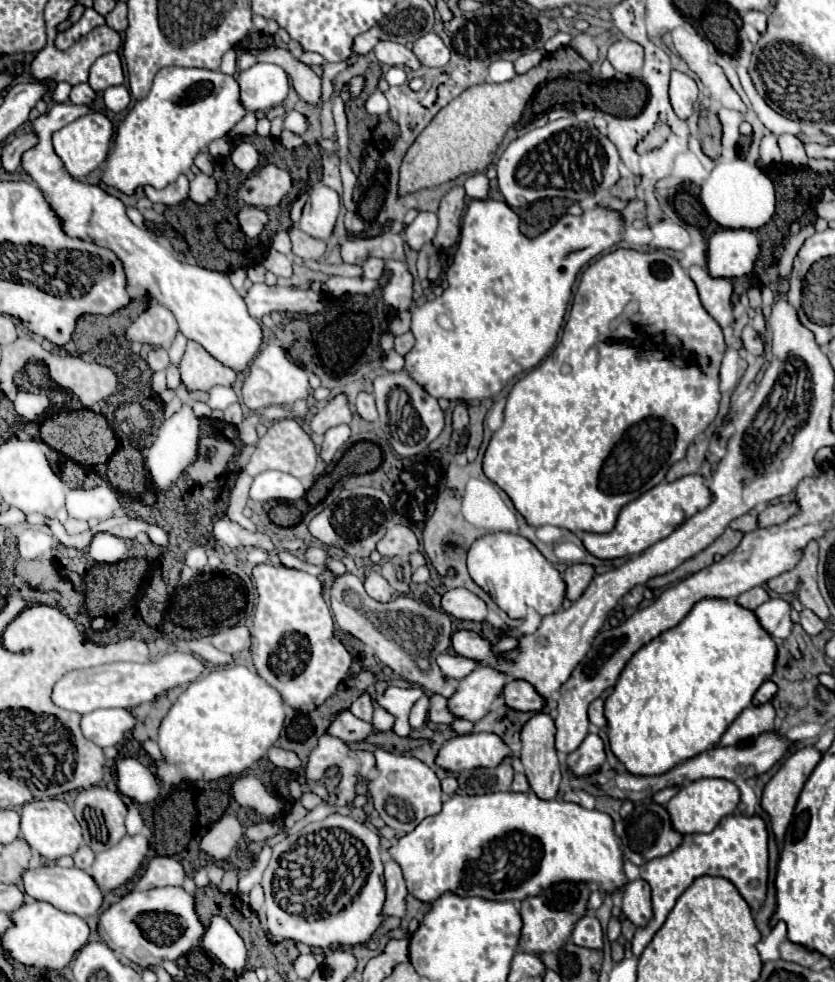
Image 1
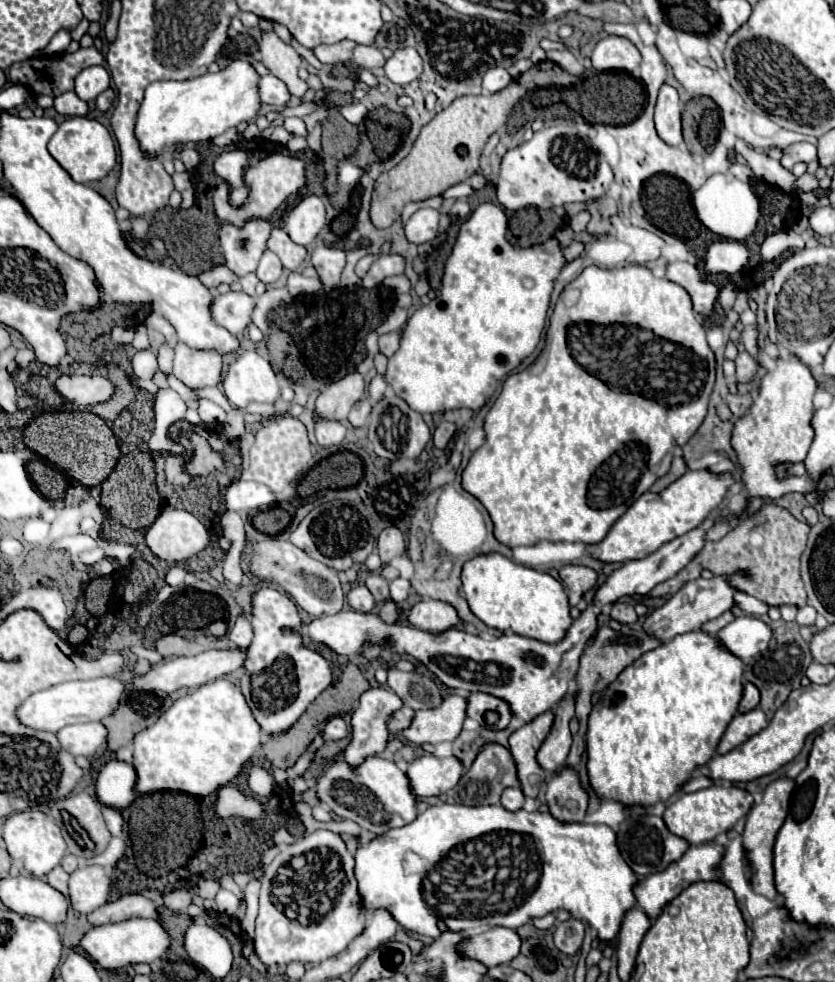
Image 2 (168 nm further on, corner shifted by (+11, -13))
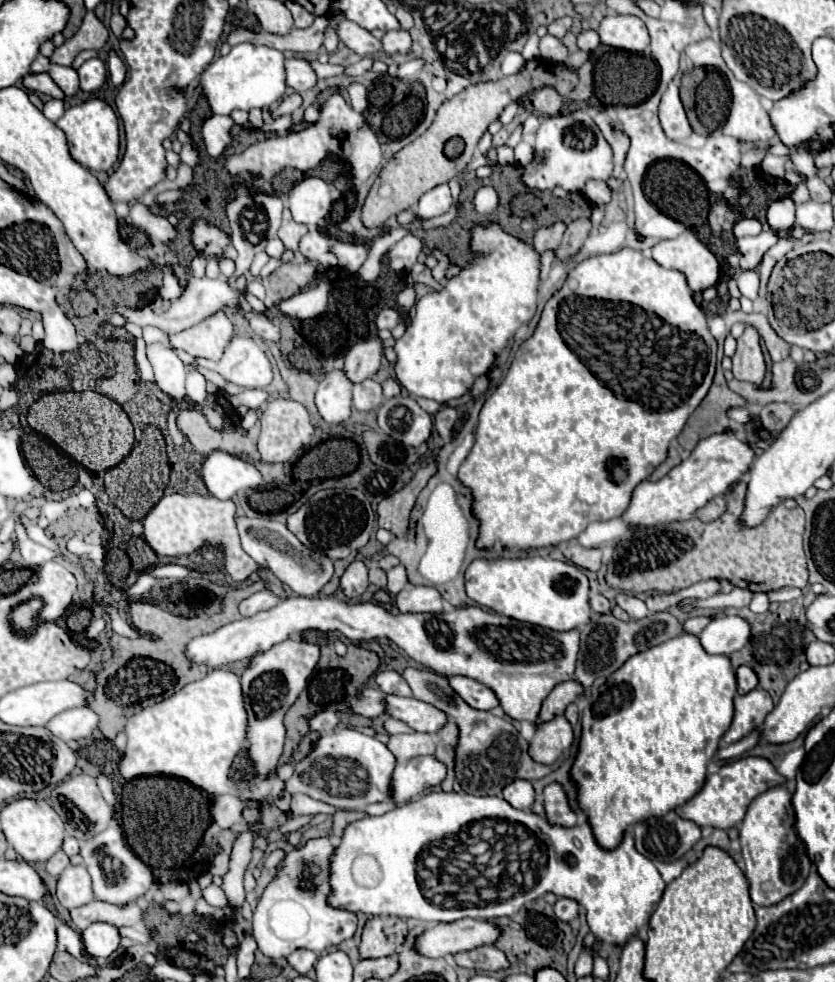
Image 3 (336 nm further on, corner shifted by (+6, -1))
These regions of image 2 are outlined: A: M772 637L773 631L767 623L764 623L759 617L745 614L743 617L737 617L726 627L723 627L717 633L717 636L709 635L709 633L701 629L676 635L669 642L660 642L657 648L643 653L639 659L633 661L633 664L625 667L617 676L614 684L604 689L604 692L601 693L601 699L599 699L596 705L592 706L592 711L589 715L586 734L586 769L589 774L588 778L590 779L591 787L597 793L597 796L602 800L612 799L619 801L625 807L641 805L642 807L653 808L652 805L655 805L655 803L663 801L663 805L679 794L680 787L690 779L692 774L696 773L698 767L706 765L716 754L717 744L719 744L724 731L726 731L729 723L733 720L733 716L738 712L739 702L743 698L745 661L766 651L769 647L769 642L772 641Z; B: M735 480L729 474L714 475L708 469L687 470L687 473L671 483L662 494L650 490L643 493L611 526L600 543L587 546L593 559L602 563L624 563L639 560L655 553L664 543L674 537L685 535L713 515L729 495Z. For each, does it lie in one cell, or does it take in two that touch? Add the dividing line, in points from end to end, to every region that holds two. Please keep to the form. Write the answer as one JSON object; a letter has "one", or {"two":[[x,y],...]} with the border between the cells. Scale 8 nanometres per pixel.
{"A":{"two":[[716,637],[730,652],[744,661]]},"B":"one"}

